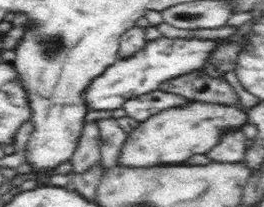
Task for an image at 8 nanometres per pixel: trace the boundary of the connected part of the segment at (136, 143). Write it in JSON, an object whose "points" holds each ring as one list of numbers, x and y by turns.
{"points":[[195,102,191,106,167,109,149,117,149,120,139,122,131,133,127,133,127,139,117,156,117,166,140,169,182,164,191,156,206,154,217,145,217,141,221,141,225,132,241,129,245,123,247,113,235,106,219,103]]}

